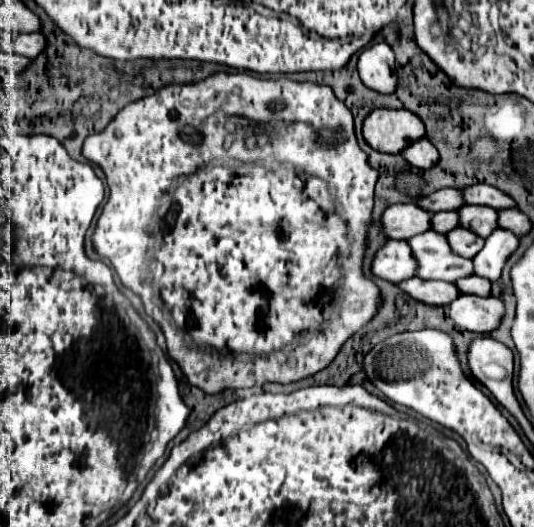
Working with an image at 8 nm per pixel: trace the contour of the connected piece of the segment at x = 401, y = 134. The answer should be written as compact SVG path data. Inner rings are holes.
M373 110L363 124L363 136L377 152L401 154L409 142L425 138L425 124L409 110Z

